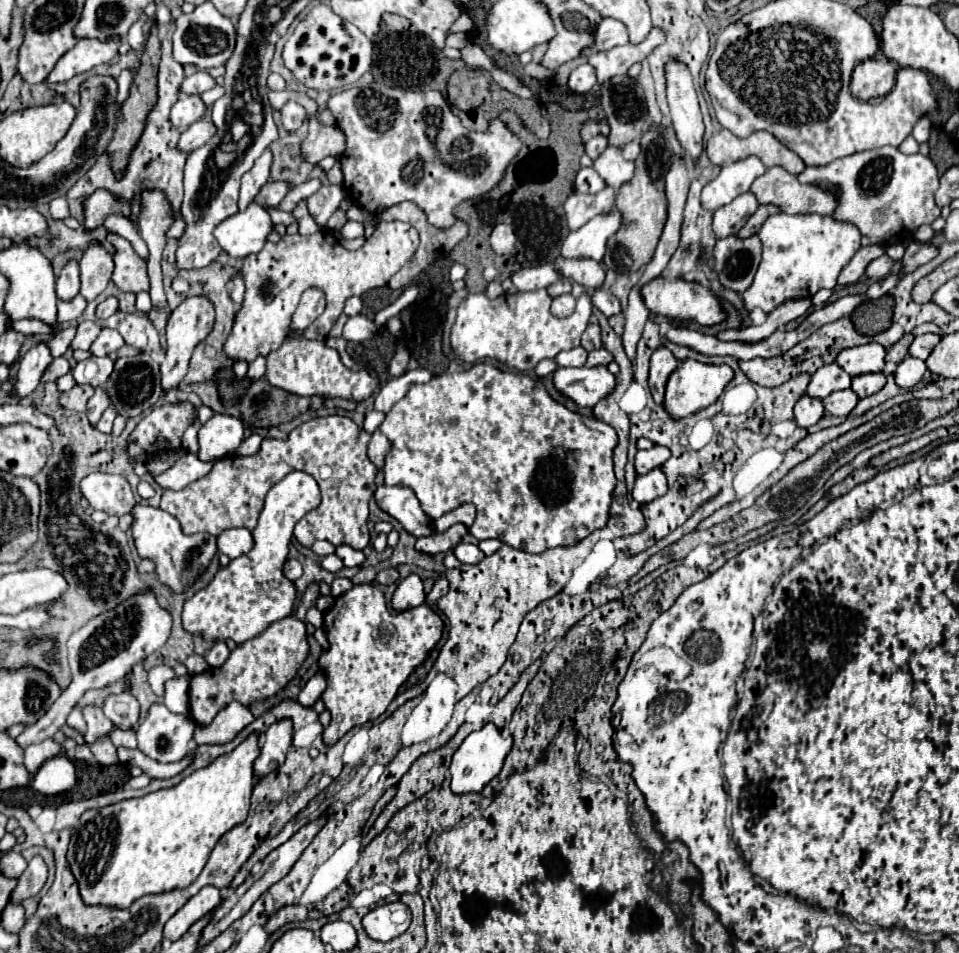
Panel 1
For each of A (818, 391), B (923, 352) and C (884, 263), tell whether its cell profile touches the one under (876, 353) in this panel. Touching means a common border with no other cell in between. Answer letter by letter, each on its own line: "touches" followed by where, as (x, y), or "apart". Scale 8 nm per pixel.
A: touches (843, 369)
B: apart
C: apart

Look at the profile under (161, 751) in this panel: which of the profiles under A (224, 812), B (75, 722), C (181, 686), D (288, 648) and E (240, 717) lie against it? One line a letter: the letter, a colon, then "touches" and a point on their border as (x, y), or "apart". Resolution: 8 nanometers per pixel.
A: apart
B: apart
C: touches (173, 711)
D: touches (192, 719)
E: touches (192, 736)

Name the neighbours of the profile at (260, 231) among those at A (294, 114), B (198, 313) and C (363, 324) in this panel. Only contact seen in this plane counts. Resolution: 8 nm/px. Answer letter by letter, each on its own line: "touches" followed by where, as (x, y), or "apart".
A: apart
B: apart
C: apart

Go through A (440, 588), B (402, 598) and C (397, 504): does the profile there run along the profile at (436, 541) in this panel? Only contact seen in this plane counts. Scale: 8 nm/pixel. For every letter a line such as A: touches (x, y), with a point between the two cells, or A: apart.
A: apart
B: apart
C: touches (424, 535)

